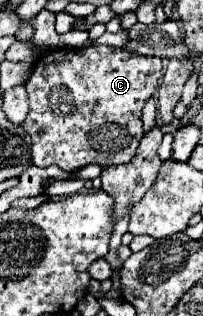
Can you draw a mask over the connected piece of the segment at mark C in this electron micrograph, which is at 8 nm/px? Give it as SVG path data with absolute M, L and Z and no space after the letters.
M93 45L87 49L61 47L43 53L35 63L29 81L25 83L29 93L29 115L21 125L33 141L33 165L57 165L65 171L77 171L91 163L101 167L129 163L137 153L139 141L143 137L141 109L145 101L153 97L161 77L163 65L159 57L133 55L109 45Z

